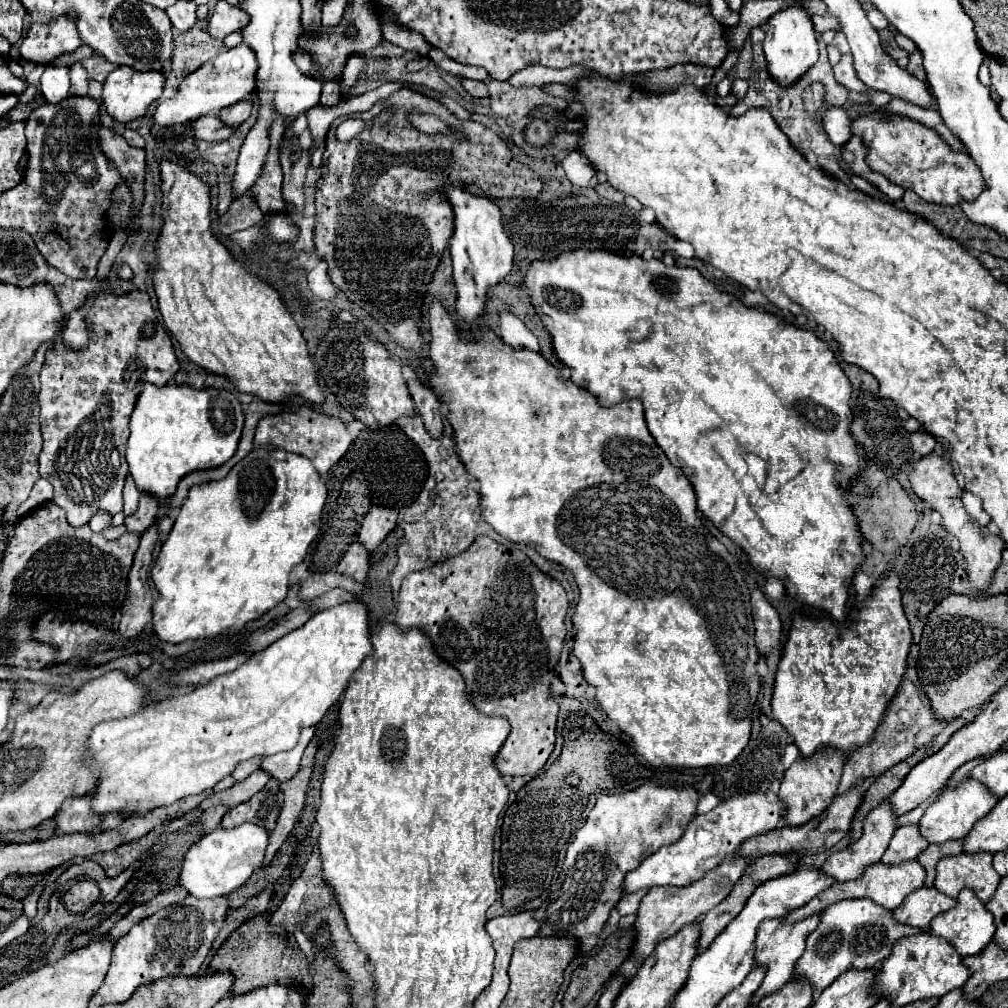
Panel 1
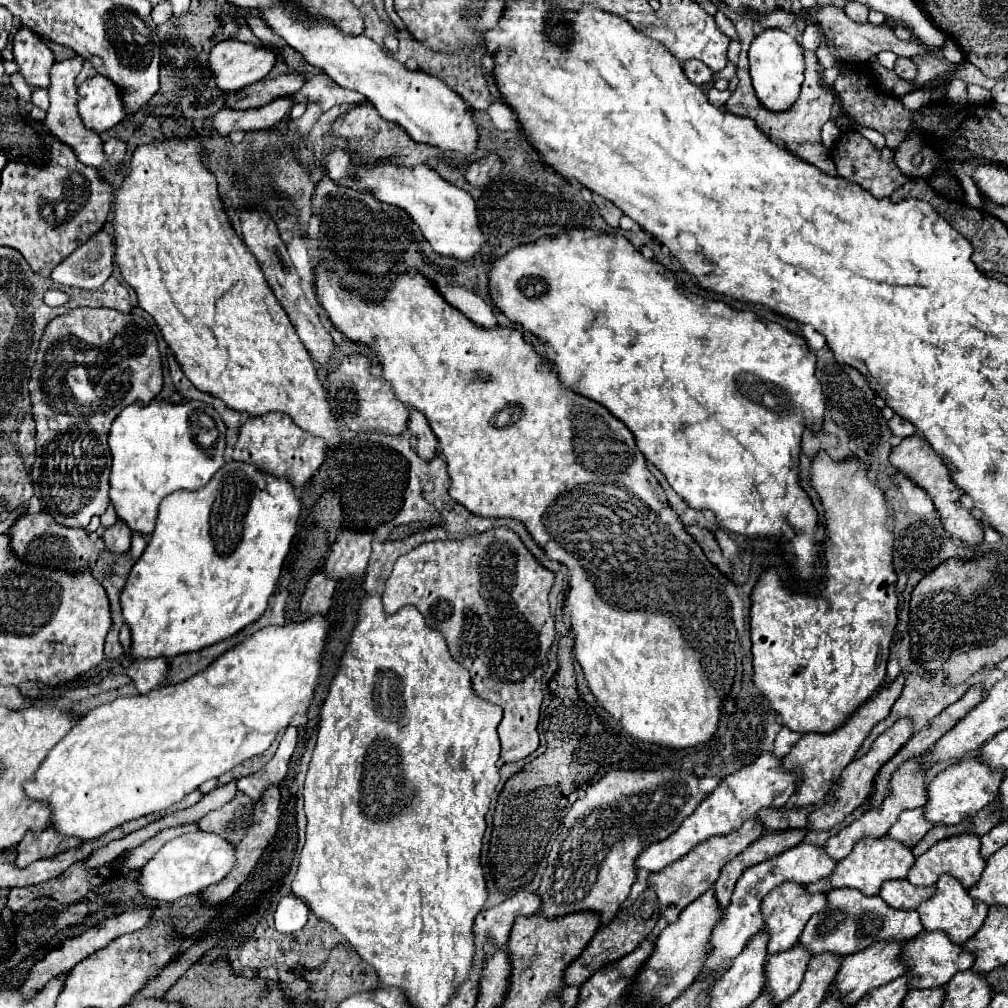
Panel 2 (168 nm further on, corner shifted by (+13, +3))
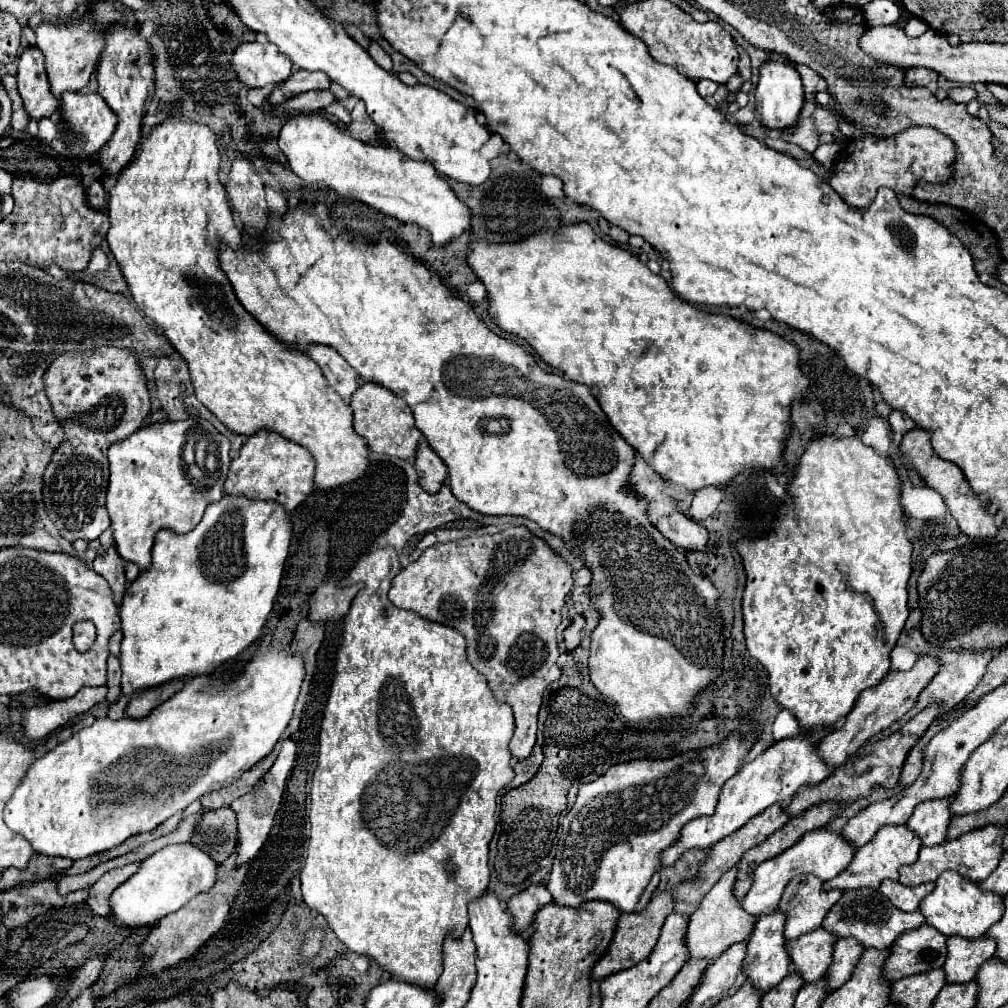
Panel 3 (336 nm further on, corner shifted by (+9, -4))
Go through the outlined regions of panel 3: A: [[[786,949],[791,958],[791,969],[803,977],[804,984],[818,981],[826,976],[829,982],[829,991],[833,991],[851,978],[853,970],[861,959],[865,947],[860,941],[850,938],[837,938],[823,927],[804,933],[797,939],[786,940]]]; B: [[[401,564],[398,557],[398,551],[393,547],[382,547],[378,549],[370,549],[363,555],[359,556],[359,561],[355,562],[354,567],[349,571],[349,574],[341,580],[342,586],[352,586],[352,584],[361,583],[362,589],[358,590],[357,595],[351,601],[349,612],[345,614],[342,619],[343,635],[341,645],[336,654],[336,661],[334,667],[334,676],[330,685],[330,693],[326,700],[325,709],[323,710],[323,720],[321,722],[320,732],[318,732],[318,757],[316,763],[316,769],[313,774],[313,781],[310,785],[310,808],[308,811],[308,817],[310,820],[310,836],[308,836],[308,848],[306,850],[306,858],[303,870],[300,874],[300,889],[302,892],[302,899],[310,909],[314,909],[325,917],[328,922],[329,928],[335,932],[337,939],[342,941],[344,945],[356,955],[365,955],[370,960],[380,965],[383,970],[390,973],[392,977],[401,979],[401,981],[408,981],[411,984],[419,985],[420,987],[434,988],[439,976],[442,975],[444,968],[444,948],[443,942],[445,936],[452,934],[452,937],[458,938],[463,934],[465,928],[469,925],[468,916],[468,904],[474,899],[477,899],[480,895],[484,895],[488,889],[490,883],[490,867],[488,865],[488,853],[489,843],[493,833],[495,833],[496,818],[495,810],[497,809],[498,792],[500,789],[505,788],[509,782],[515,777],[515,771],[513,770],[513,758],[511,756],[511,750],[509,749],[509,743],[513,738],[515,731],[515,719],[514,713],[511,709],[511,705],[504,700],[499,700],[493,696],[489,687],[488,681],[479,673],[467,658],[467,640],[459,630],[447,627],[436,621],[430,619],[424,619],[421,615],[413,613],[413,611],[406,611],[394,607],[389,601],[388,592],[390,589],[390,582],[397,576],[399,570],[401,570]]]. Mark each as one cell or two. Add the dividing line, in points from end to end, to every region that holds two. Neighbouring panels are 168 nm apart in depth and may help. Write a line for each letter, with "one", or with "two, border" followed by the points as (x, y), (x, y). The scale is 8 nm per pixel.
A: two, border (838, 938), (833, 946), (832, 957), (826, 975)
B: one

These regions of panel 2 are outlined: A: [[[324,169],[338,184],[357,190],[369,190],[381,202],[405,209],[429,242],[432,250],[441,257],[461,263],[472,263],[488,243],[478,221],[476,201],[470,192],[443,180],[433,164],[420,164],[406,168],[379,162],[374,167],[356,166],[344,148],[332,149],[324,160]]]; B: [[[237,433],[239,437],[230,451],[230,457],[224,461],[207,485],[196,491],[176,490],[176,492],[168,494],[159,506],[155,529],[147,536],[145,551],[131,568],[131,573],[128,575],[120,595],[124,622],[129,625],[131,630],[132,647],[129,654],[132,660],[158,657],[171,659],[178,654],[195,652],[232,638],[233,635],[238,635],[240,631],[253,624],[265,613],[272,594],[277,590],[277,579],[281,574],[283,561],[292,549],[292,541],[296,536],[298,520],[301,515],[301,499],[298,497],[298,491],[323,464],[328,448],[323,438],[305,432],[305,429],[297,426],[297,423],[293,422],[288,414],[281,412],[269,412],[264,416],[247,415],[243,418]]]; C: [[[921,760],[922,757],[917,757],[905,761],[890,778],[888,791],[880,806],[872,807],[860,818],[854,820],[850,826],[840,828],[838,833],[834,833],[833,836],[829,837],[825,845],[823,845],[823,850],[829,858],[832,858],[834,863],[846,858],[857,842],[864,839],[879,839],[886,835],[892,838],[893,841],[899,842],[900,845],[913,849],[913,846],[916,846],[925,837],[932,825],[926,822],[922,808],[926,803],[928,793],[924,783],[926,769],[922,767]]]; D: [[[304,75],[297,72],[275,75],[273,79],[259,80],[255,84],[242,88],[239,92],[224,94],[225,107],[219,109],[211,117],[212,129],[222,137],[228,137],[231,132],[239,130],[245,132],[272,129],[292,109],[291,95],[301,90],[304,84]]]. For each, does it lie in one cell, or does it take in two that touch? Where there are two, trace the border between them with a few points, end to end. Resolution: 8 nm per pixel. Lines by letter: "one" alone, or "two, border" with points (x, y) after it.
A: one
B: two, border (229, 457), (236, 460), (249, 461), (264, 471), (286, 476), (298, 490)
C: two, border (921, 807), (905, 809), (888, 828), (886, 835)
D: two, border (290, 96), (276, 97), (266, 105), (249, 109), (239, 110), (225, 107)

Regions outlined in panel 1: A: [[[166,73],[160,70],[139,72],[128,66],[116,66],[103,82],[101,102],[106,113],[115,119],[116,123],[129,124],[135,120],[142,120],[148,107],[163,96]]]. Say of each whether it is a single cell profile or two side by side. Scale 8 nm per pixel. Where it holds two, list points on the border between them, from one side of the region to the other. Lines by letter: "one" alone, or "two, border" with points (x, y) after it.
A: one

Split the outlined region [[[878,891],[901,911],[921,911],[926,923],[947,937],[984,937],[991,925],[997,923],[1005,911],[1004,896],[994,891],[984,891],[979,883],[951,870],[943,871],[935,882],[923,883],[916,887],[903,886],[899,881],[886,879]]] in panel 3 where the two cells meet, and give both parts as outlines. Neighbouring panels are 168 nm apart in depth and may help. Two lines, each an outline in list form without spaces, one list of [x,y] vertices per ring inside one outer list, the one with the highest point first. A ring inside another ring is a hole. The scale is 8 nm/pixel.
[[[943,871],[935,883],[936,887],[933,889],[933,892],[921,900],[918,911],[921,911],[921,914],[925,916],[926,923],[947,937],[960,936],[967,939],[984,937],[987,934],[987,930],[991,928],[991,925],[997,923],[1001,916],[1003,916],[1005,911],[1004,896],[994,893],[994,891],[984,891],[979,883],[963,877],[957,871]]]
[[[884,880],[878,891],[885,896],[897,909],[901,911],[912,912],[919,910],[921,900],[935,889],[935,882],[923,883],[916,887],[907,887],[901,885],[899,881]]]

